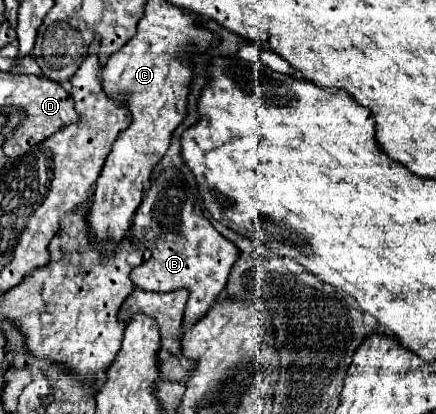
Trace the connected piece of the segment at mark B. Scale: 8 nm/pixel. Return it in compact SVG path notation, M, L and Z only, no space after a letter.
M169 167L163 173L159 173L159 177L155 177L133 217L133 227L131 227L131 237L135 243L141 243L145 247L151 249L151 259L147 259L145 263L141 263L139 267L133 269L133 283L135 287L143 289L143 291L175 291L181 287L187 287L191 291L187 307L185 307L185 325L193 325L197 319L201 319L205 315L205 311L215 303L215 299L221 295L221 291L225 289L229 271L233 267L233 263L239 257L239 249L225 239L211 223L209 219L203 215L197 197L189 191L189 185L185 183L185 179L181 177L179 169Z

